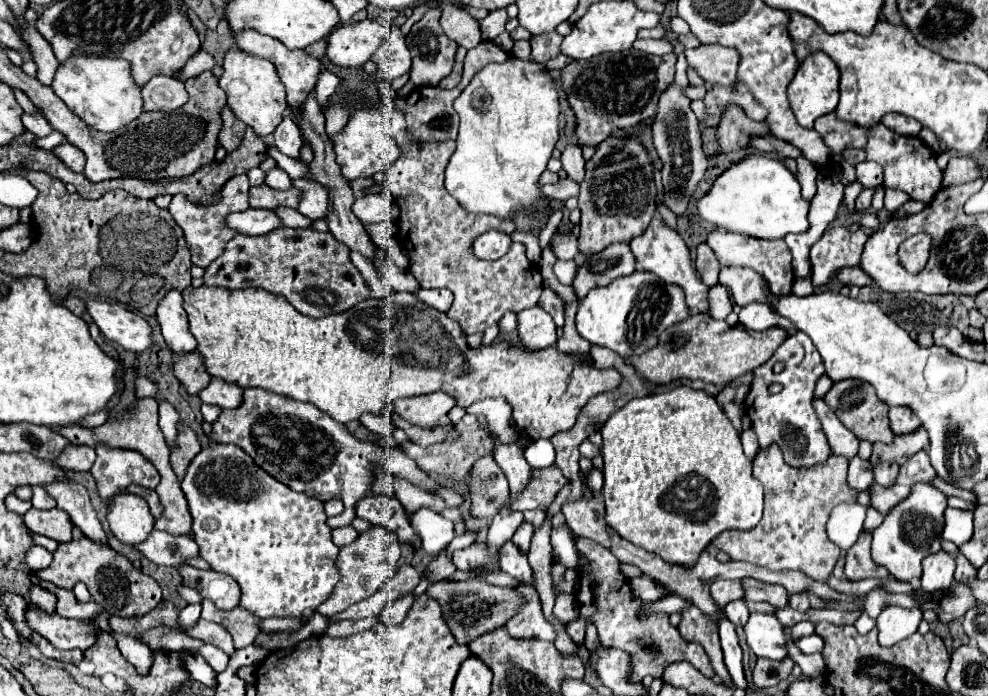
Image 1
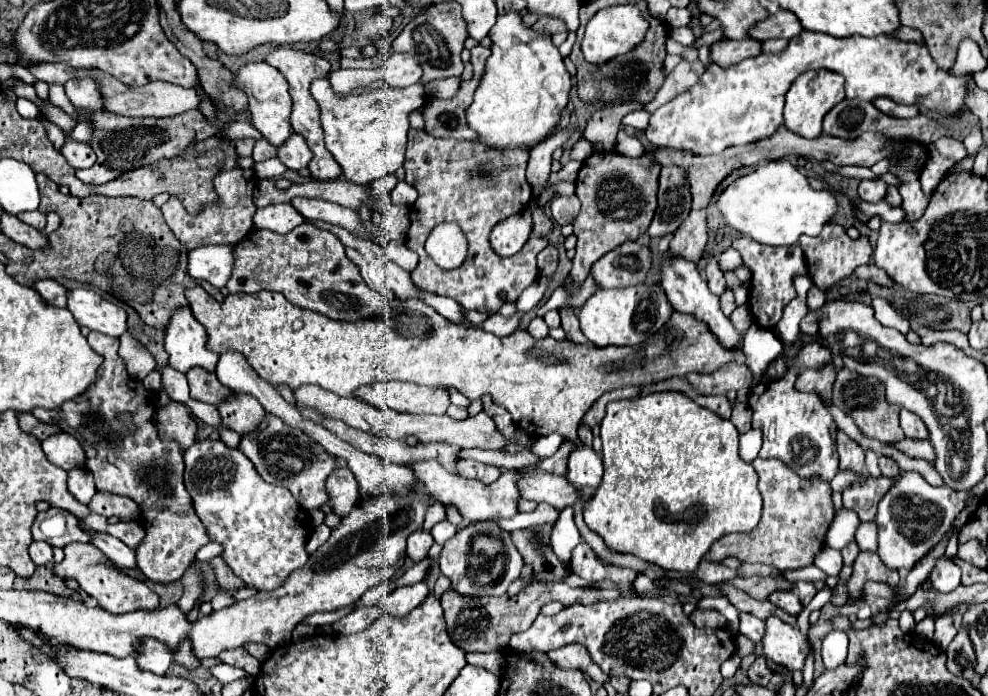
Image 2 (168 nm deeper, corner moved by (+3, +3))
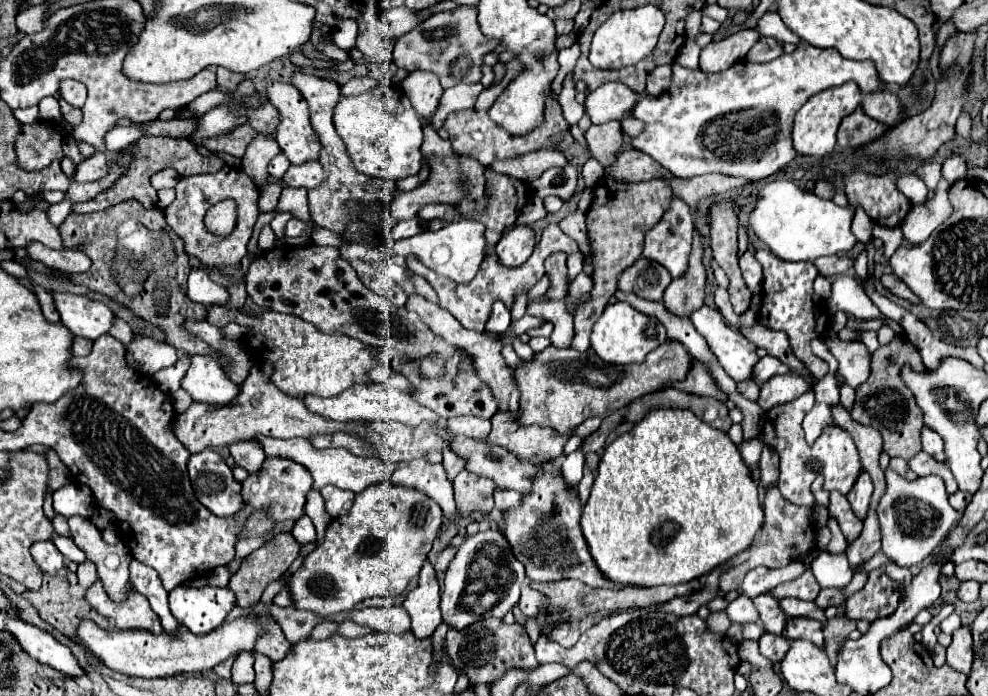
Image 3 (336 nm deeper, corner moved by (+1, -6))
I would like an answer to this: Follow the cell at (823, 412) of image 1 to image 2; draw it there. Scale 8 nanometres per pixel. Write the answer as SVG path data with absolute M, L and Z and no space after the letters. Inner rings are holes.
M843 431L837 433L837 453L841 459L841 469L853 471L855 475L863 475L865 451L853 439L849 439Z

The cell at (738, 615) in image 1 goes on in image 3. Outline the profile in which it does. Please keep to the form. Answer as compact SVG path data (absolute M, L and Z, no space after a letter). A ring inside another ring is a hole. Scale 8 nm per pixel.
M765 632L761 638L759 638L759 652L769 658L771 662L781 662L783 654L787 652L787 640L783 636L775 636L775 634L769 634Z

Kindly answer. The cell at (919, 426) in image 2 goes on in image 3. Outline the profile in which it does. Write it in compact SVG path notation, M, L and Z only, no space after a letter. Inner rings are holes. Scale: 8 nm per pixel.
M927 426L921 430L921 446L923 446L923 452L931 454L933 458L937 458L937 460L945 460L945 454L943 454L943 440L941 440L941 436L939 436L935 430L927 428Z

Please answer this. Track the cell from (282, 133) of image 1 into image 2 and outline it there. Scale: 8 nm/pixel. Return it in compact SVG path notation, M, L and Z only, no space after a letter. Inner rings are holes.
M293 133L293 135L289 137L289 141L287 141L285 145L281 145L277 151L279 151L277 155L279 155L281 163L283 163L287 169L293 169L293 171L299 171L299 169L307 167L309 161L313 159L313 153L311 153L311 149L307 147L305 139L303 139L301 135L297 135L297 133Z

